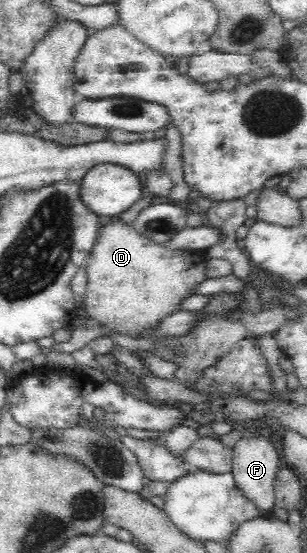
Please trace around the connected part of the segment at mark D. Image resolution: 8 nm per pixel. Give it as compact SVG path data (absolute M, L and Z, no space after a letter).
M118 216L106 218L85 261L87 292L84 309L87 316L94 317L102 326L136 338L141 332L156 326L164 317L179 311L181 301L193 295L192 289L206 279L204 271L208 261L204 250L176 250L166 243L156 243L144 237L133 224L122 222Z

